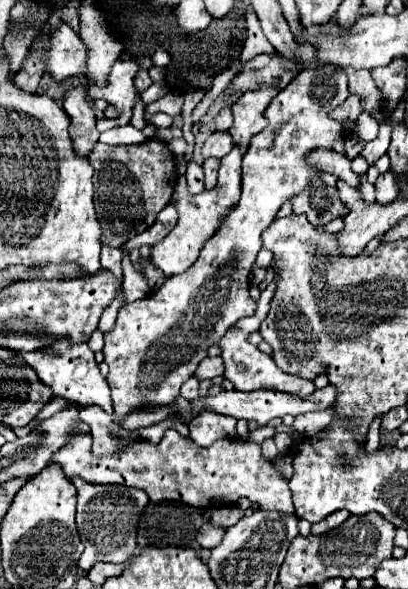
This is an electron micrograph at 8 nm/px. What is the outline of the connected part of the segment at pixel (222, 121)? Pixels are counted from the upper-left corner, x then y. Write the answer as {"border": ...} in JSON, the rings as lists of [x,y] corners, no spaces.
{"border":[[[224,107],[216,117],[216,131],[228,131],[232,125],[232,109]]]}

